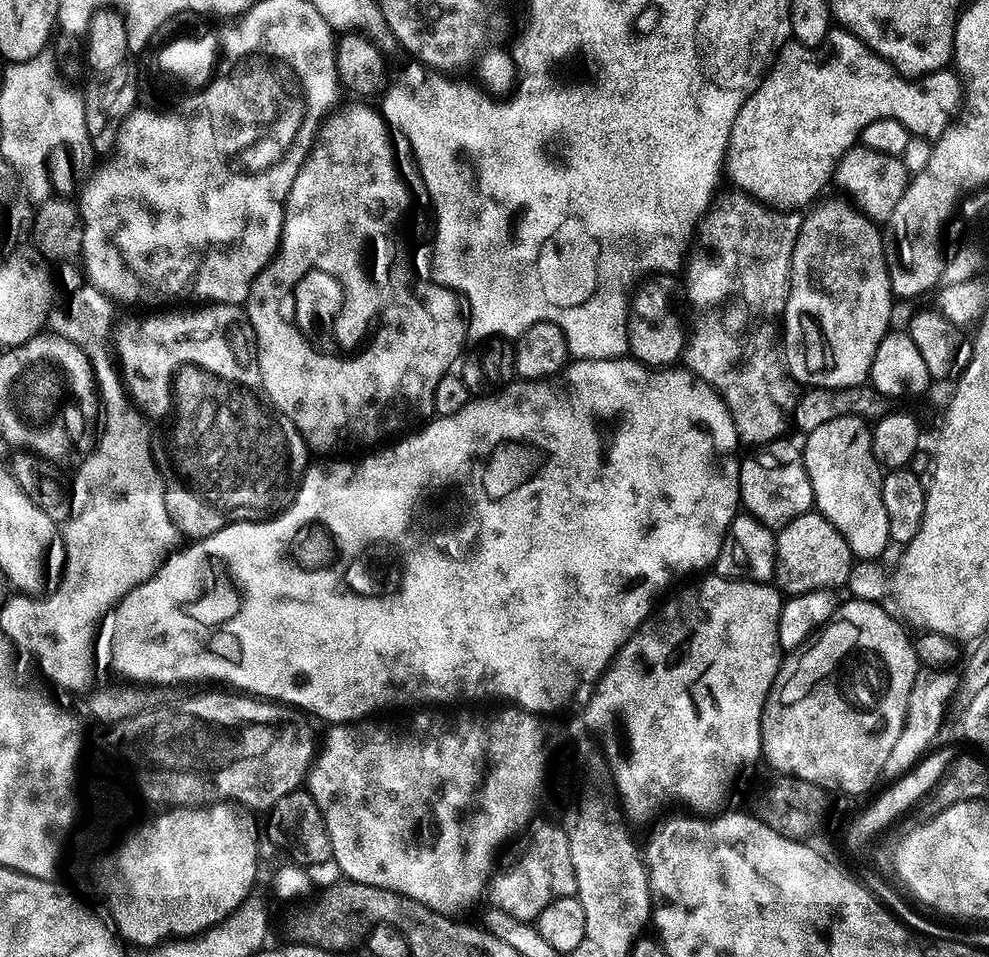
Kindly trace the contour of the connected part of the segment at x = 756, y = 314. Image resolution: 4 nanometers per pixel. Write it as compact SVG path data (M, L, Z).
M739 190L722 196L700 221L698 247L686 260L688 300L693 312L683 359L689 373L705 380L730 410L737 441L741 445L759 446L785 435L784 423L789 423L798 399L797 385L788 375L782 359L782 317L788 297L794 242L804 216L799 211L773 206Z

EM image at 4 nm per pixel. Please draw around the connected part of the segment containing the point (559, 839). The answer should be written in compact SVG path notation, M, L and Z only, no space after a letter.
M559 823L536 824L529 827L528 841L520 852L520 857L509 868L493 871L486 889L487 899L491 907L505 911L513 918L532 922L542 910L546 910L549 902L556 899L556 879L559 876L574 877L574 862L570 860L570 842Z

